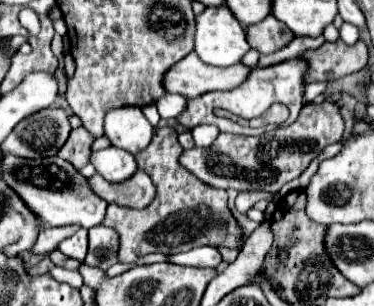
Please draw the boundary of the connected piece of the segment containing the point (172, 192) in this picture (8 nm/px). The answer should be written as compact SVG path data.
M162 127L154 131L152 143L144 149L144 153L136 155L138 167L142 171L154 171L152 181L156 185L156 199L150 207L142 209L142 211L130 211L126 207L120 205L108 205L108 213L104 217L104 225L112 227L118 231L120 235L120 249L118 249L118 261L120 263L134 263L140 257L148 255L148 253L166 253L166 255L174 255L174 253L182 253L194 247L202 247L202 245L212 245L212 247L236 247L240 249L240 231L236 225L236 219L232 217L230 209L228 209L228 195L222 189L212 189L206 183L198 181L186 167L180 165L178 157L182 155L182 145L178 143L178 133L172 127Z

